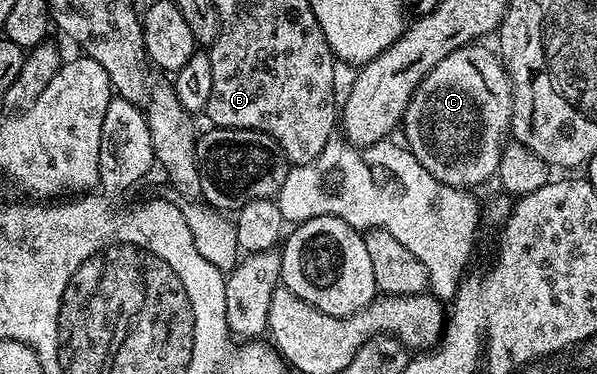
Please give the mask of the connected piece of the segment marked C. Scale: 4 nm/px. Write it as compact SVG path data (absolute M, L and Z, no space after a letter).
M481 45L461 47L439 61L439 65L435 65L435 69L431 69L431 73L427 73L415 89L403 120L403 143L415 161L419 161L419 165L435 177L435 181L460 189L477 189L480 183L498 174L501 155L513 125L513 85L505 72L505 64L494 52L492 55L487 48L477 46Z

